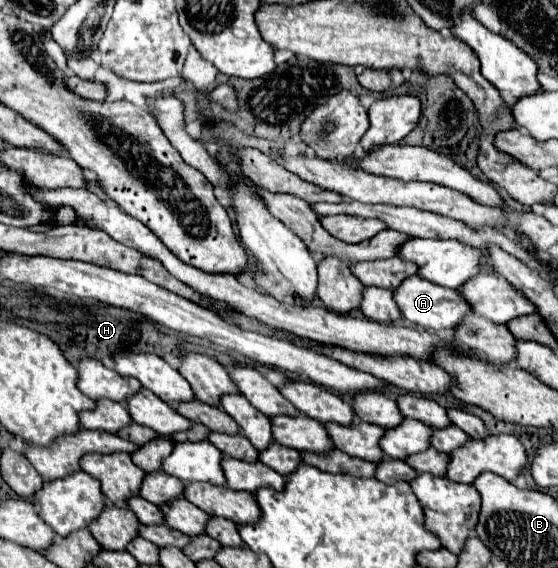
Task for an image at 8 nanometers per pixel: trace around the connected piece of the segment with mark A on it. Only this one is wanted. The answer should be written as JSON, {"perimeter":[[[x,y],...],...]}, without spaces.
{"perimeter":[[[418,276],[406,278],[394,290],[394,298],[398,300],[398,306],[400,306],[400,312],[404,314],[404,318],[408,318],[412,324],[420,324],[424,328],[430,328],[438,336],[449,341],[454,340],[455,329],[462,324],[464,316],[468,312],[472,312],[470,304],[466,302],[466,298],[460,292],[456,292],[452,288],[438,286],[438,284],[428,282],[428,280],[422,280]]]}

